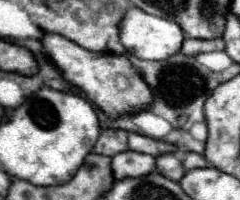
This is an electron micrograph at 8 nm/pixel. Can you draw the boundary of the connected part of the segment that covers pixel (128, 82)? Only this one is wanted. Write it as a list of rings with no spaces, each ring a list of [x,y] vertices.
[[[44,32],[40,38],[44,52],[52,58],[56,68],[60,70],[62,78],[74,86],[78,86],[90,102],[94,102],[98,108],[102,108],[108,116],[118,118],[122,114],[132,114],[136,110],[148,108],[152,104],[152,92],[142,80],[142,76],[134,70],[130,60],[124,54],[100,54],[90,52],[72,40],[66,40],[64,36]]]

